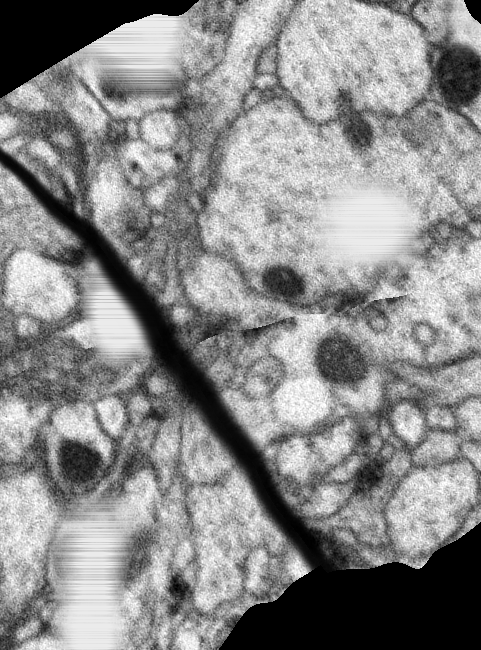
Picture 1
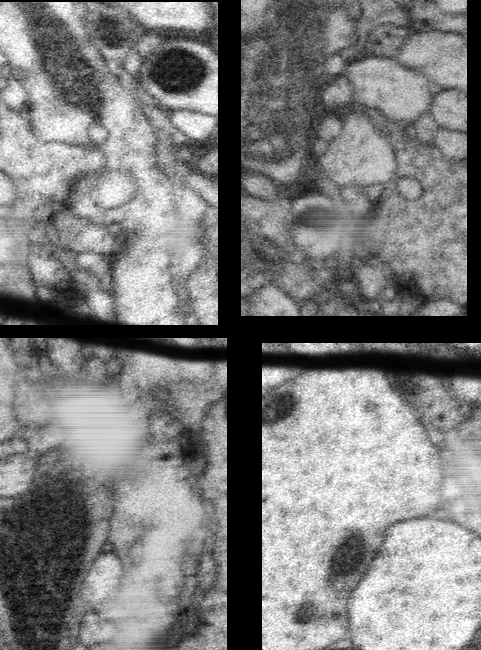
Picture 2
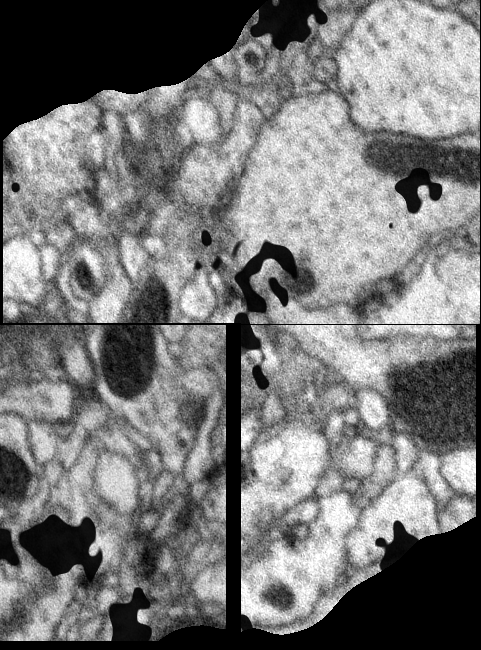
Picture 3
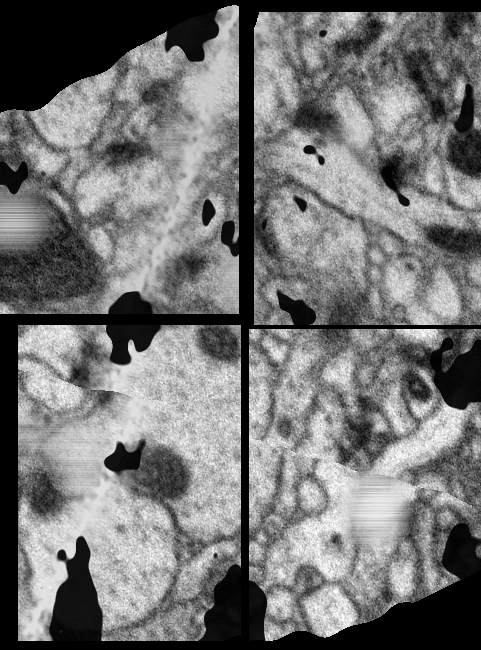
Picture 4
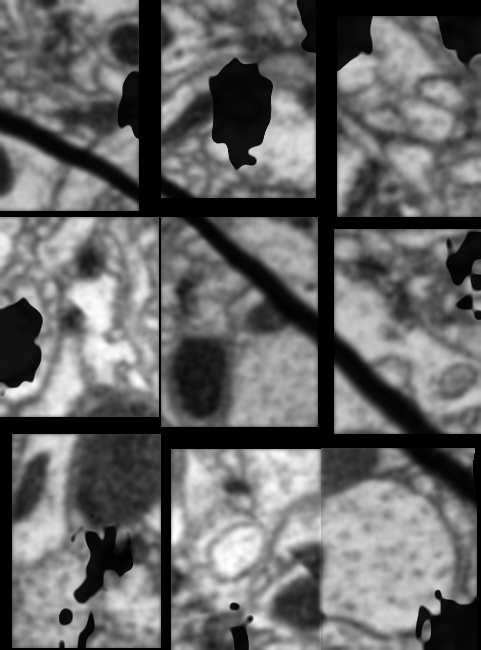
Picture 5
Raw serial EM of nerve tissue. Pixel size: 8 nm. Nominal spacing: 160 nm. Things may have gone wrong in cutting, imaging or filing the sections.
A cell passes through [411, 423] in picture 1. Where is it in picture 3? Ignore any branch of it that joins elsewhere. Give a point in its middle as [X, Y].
[374, 411]

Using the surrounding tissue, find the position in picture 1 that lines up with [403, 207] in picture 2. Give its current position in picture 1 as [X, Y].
[35, 229]

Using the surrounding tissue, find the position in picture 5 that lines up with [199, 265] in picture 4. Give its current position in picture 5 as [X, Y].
[192, 299]

